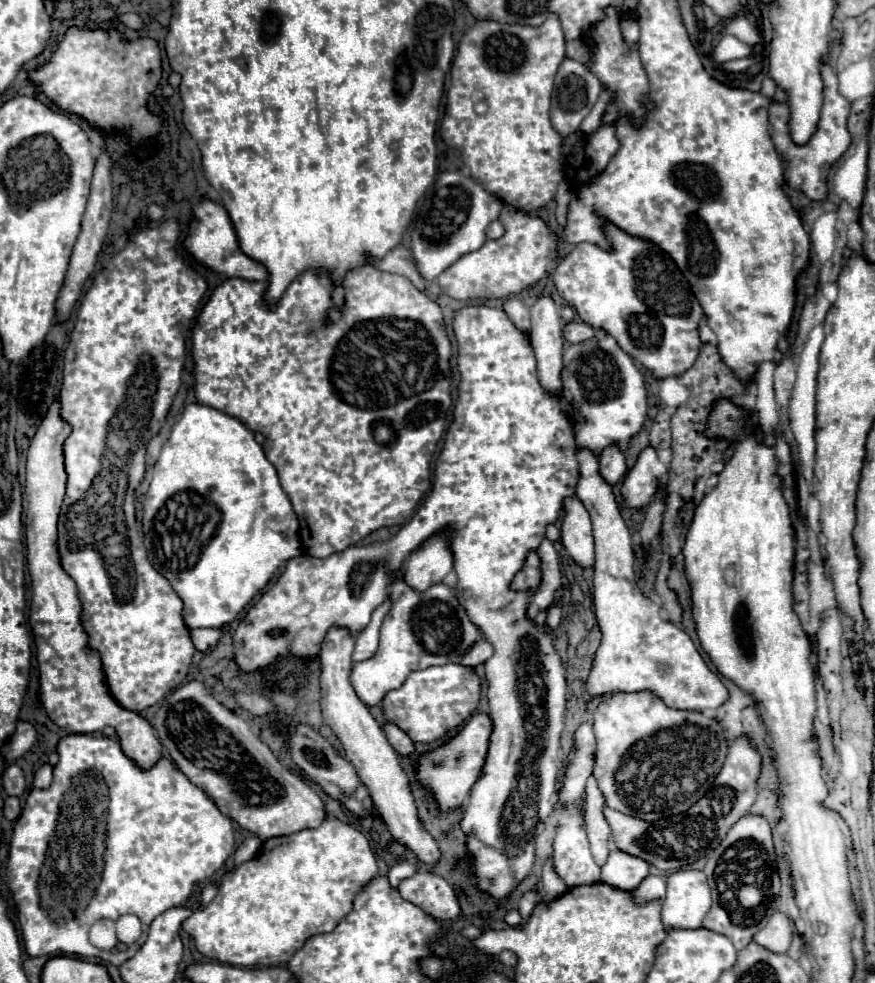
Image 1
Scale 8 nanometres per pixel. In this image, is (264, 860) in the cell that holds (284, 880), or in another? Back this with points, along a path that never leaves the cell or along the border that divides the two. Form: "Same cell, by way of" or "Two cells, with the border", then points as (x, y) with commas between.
Same cell, by way of (277, 864)

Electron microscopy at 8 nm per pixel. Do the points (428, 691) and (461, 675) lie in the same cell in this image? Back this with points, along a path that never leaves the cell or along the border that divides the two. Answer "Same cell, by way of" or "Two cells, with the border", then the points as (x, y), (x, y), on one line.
Same cell, by way of (438, 690)

